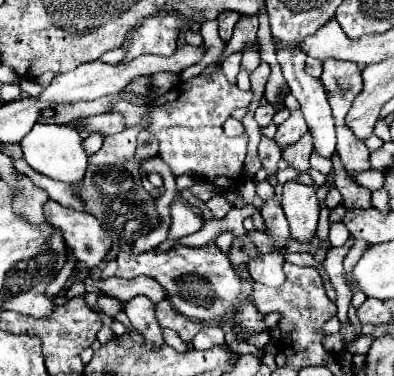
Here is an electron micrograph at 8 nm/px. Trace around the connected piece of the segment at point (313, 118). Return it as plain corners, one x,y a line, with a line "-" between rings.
281,50
281,54
277,54
277,60
281,64
283,76
287,80
287,86
291,88
291,94
297,98
297,102
301,104
301,112
307,120
309,126
309,134
313,136
313,146
315,152
323,158
331,158
335,152
335,124
333,124
333,114
331,114
331,106
327,102
327,94
323,90
323,84
309,76
305,72
305,54
293,54
293,50

